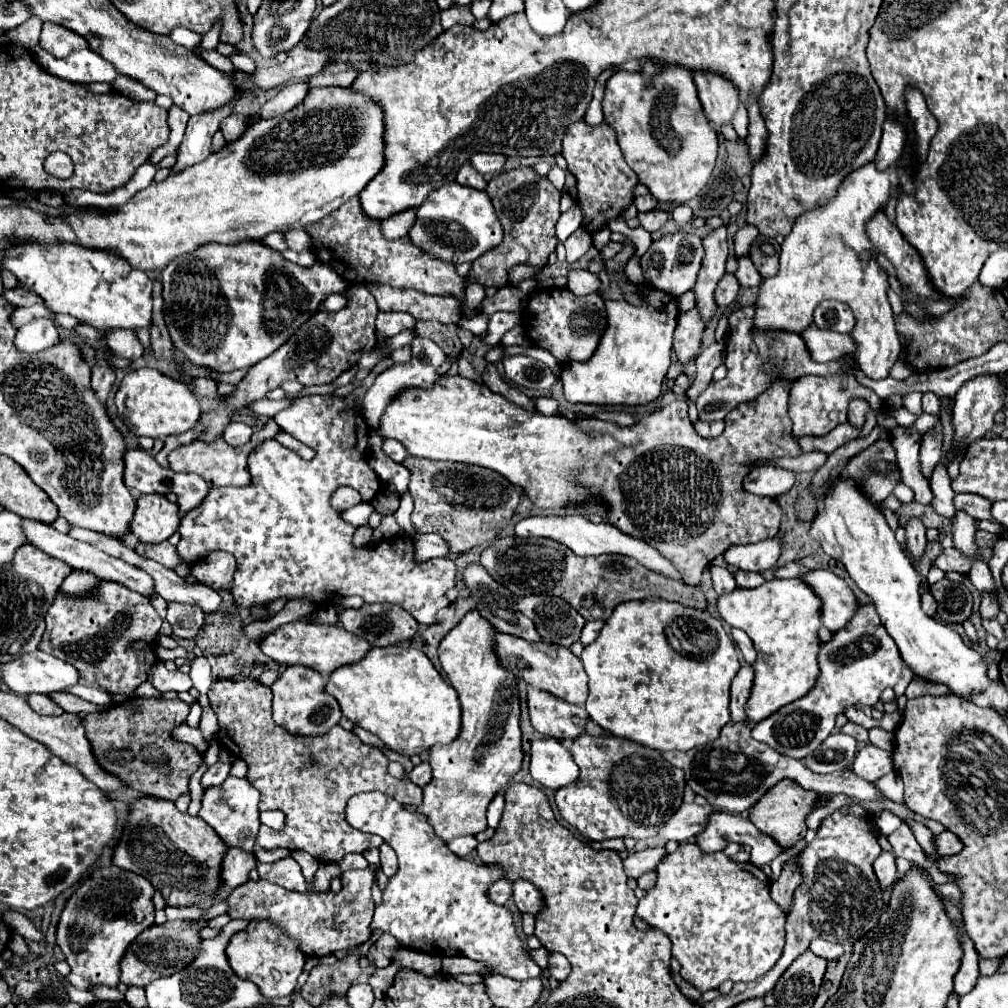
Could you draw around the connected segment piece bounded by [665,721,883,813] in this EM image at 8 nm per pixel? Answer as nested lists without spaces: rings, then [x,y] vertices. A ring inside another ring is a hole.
[[[729,721],[721,729],[719,739],[715,739],[711,743],[711,747],[709,745],[695,747],[695,749],[685,751],[685,753],[683,751],[669,751],[669,753],[665,753],[665,759],[673,767],[683,769],[687,785],[697,795],[703,795],[713,807],[717,807],[717,811],[743,813],[743,811],[751,809],[773,785],[777,785],[785,777],[791,777],[801,787],[811,789],[819,795],[845,793],[845,795],[859,799],[859,801],[879,801],[883,797],[877,791],[875,783],[861,779],[859,775],[855,775],[849,769],[835,771],[829,775],[819,775],[819,773],[809,771],[809,767],[805,767],[805,763],[801,763],[797,759],[789,759],[789,757],[777,753],[775,749],[771,749],[769,745],[755,741],[751,737],[749,723]]]

